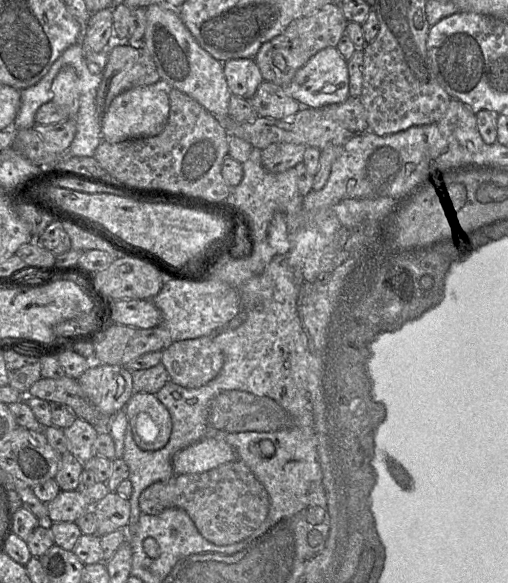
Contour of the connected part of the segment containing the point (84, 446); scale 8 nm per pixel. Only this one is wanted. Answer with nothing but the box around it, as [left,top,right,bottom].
[63,418,98,463]

